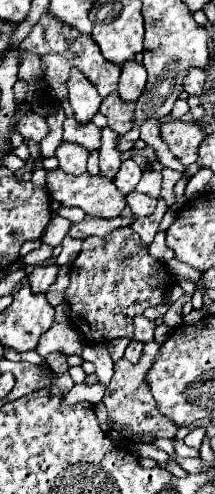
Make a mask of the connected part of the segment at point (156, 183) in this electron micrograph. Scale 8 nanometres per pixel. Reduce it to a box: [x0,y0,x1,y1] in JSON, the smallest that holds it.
[136,170,162,198]

